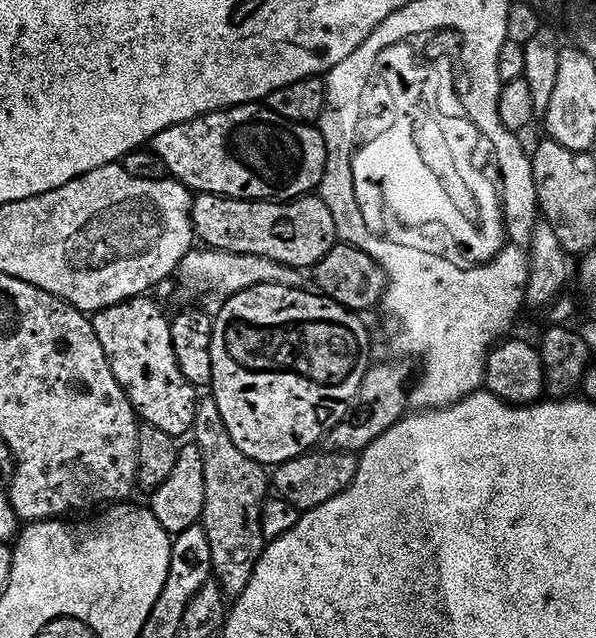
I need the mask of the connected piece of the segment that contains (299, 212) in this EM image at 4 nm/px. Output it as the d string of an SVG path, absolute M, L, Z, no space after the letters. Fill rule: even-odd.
M202 194L190 206L192 228L205 247L225 250L228 254L262 256L289 268L315 268L338 244L334 216L326 208L323 198L309 196L291 204L264 204L259 208Z

